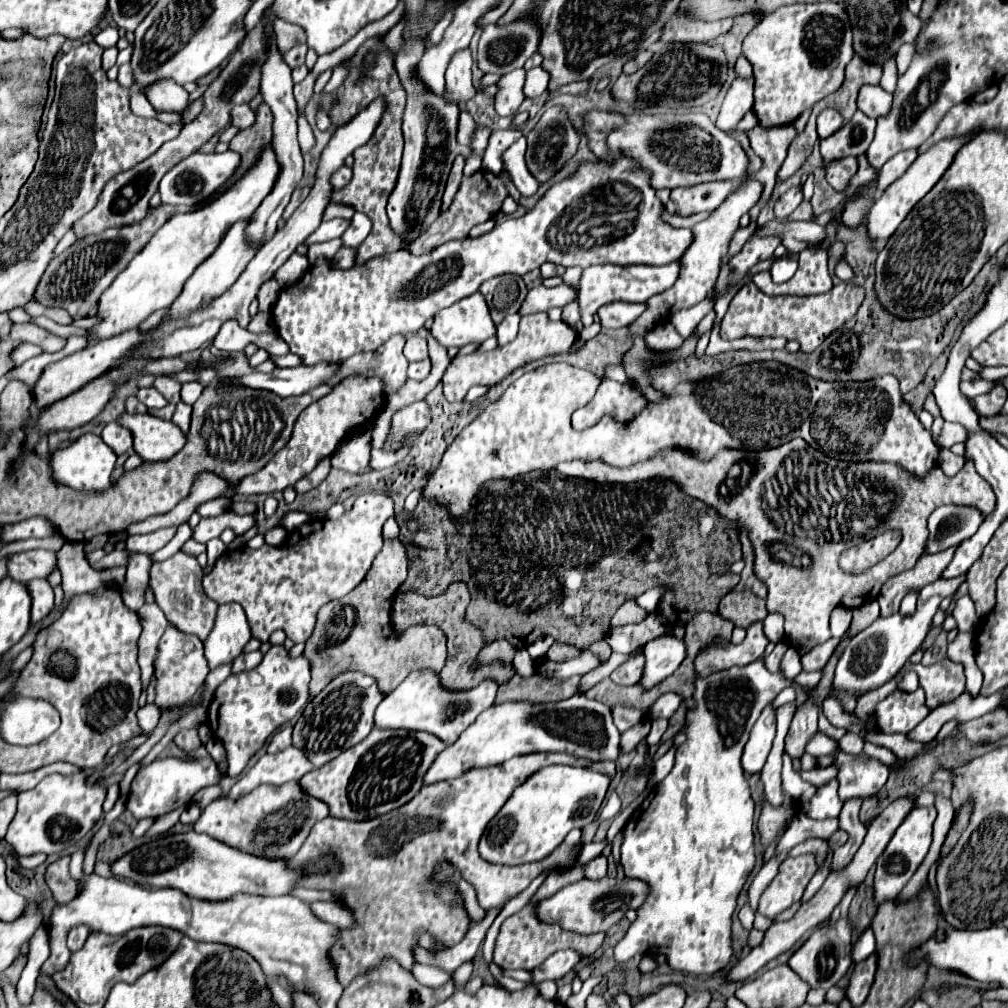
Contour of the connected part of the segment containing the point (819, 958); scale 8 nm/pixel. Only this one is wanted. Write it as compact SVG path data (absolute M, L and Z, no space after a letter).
M839 916L833 918L829 926L817 928L809 940L795 950L795 954L789 958L789 966L811 986L811 988L823 988L829 990L835 986L849 970L851 966L851 926L849 922Z

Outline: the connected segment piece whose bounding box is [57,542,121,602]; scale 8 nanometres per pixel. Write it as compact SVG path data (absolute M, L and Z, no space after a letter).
M65 542L63 548L57 552L57 560L59 560L59 570L63 574L63 592L67 602L77 594L99 588L99 584L105 586L121 582L117 576L117 568L103 572L93 570L83 550L69 550L69 542Z

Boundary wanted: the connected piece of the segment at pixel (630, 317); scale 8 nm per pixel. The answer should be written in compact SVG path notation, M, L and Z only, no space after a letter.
M611 302L599 308L599 318L603 328L625 328L631 324L641 312L645 310L645 304L627 304L627 302Z

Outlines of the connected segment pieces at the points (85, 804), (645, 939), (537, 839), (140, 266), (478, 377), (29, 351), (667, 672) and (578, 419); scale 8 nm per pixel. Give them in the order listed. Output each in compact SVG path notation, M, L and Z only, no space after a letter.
M83 772L73 776L51 774L33 790L21 792L17 798L17 814L9 824L5 840L15 848L19 856L29 856L37 852L61 854L67 846L83 838L97 820L101 820L105 790L99 788L95 782L87 784L87 776Z
M759 658L743 668L727 668L727 670L715 670L707 676L699 676L695 678L695 692L693 692L693 700L695 706L687 710L685 714L685 724L683 724L683 734L687 736L685 744L681 744L677 748L675 754L675 766L673 770L667 774L667 778L663 782L659 782L653 790L653 794L647 796L647 800L641 804L639 810L633 812L633 816L629 818L627 826L625 826L625 840L621 846L621 862L625 868L625 876L631 878L641 878L651 886L649 898L645 900L645 904L637 910L637 920L631 924L631 928L627 930L627 934L623 936L623 940L613 948L613 960L623 966L635 958L641 958L645 954L667 954L667 960L671 964L671 968L681 970L681 972L689 972L689 974L713 974L721 968L725 968L729 964L729 958L733 954L731 950L731 916L735 912L737 906L737 896L749 876L749 872L753 870L753 862L755 862L755 854L753 854L753 798L749 794L749 784L745 780L745 772L741 766L741 756L743 756L743 748L747 744L747 736L755 724L755 720L759 718L761 710L787 686L787 680L783 680L777 674L771 674L765 666L765 662Z
M541 768L515 788L505 806L487 824L479 842L479 854L493 864L507 866L537 862L549 856L565 840L571 828L585 828L597 818L609 782L611 780L607 776L585 768Z
M271 144L263 150L259 162L225 194L215 198L211 204L187 212L175 214L151 240L149 244L129 262L129 266L113 280L113 284L101 294L97 302L97 324L87 330L87 342L95 344L99 340L117 336L125 330L137 330L153 312L167 308L181 292L185 280L195 272L195 268L215 252L227 230L239 222L249 220L263 198L271 192L275 176L279 174L279 164L273 154Z
M547 312L523 316L521 326L519 326L519 334L513 342L509 342L501 348L483 352L483 354L473 352L469 356L461 356L461 358L451 360L451 364L449 364L449 368L445 370L445 376L443 376L445 398L449 402L461 402L471 386L495 386L503 378L507 378L511 372L515 372L517 368L523 368L527 362L551 356L551 352L557 352L557 354L567 352L571 348L571 344L575 342L575 338L577 338L575 332L565 322L553 322L547 316Z
M19 344L13 352L11 352L11 360L15 362L15 366L19 366L19 364L23 364L25 360L29 360L29 358L33 358L33 356L37 356L37 354L41 354L43 350L39 348L39 346L33 346L33 344Z
M659 636L645 646L645 670L641 688L653 688L671 676L685 658L685 644L673 636Z
M629 378L627 382L604 379L593 400L573 414L573 428L589 428L591 424L597 424L603 416L611 416L611 420L627 424L627 420L633 420L639 412L643 412L643 408L647 408L647 404L651 402L641 390L633 386L633 378Z

